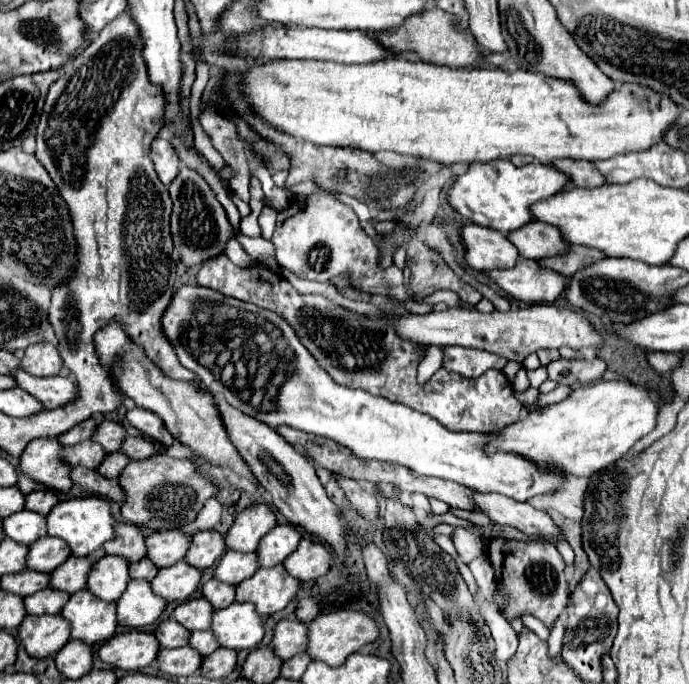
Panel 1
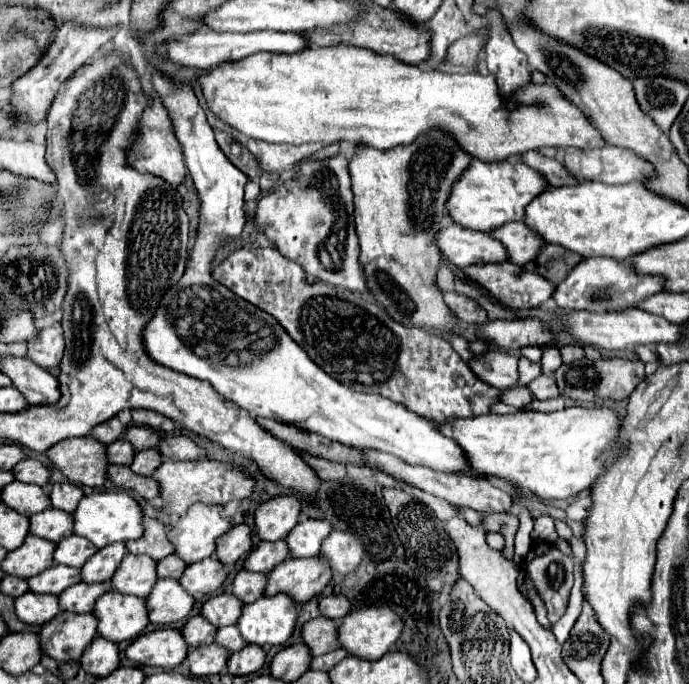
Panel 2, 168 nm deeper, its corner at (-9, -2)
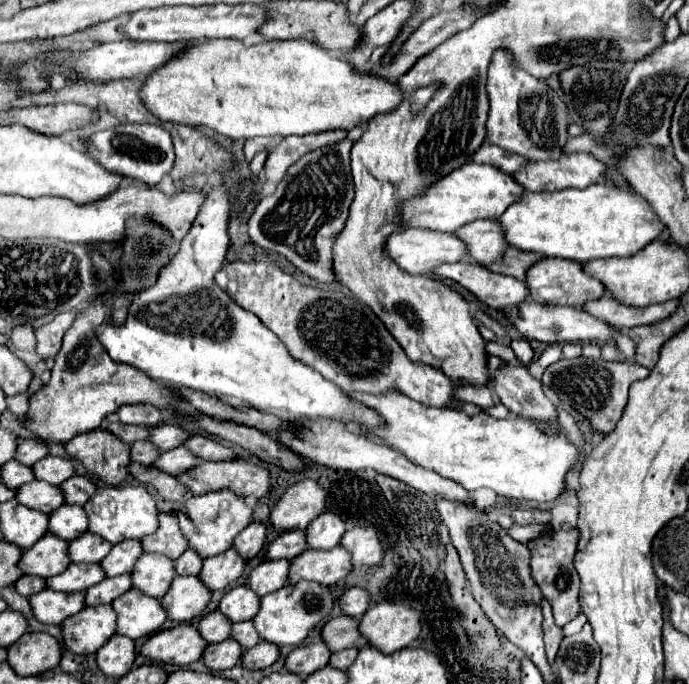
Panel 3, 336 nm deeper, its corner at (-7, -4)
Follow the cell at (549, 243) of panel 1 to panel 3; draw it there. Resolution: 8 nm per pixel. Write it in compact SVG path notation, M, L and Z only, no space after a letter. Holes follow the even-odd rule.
M474 220L472 224L458 228L454 234L466 244L468 256L478 264L500 260L500 252L508 246L504 244L504 236L500 236L500 224L494 220Z

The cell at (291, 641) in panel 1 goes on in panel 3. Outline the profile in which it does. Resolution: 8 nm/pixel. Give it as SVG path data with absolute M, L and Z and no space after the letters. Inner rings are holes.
M350 616L332 618L322 630L322 638L332 648L332 652L346 650L346 648L364 648L368 646L368 640L364 640L364 636L360 634L358 624L360 620Z

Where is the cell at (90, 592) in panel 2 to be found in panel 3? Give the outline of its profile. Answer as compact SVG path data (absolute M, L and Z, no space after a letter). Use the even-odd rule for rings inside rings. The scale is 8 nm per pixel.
M122 574L114 578L104 578L100 584L86 590L86 606L110 604L118 596L126 594L132 588L132 574Z

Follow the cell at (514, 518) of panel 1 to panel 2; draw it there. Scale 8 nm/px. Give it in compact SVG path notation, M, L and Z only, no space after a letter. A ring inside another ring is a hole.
M370 450L368 452L368 462L372 466L378 466L382 472L394 476L398 482L406 482L414 488L420 488L432 496L438 496L438 498L444 498L446 502L450 502L452 506L466 506L466 508L472 508L472 510L478 510L478 512L484 512L484 514L510 514L512 510L512 498L508 492L492 486L488 480L476 480L472 476L466 476L466 474L446 474L446 472L436 472L436 470L430 470L430 468L424 468L424 466L410 466L390 454L378 454L376 450Z

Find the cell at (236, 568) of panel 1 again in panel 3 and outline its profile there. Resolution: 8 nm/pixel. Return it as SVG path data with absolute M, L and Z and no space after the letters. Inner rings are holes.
M288 530L280 534L266 552L266 560L270 558L294 558L306 550L306 530Z

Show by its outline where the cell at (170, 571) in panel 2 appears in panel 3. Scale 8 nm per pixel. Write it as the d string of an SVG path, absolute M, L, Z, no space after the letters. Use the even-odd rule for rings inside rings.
M188 548L188 550L176 560L176 570L178 570L178 574L196 574L196 572L202 570L202 562L204 562L204 558L200 558L196 550Z

